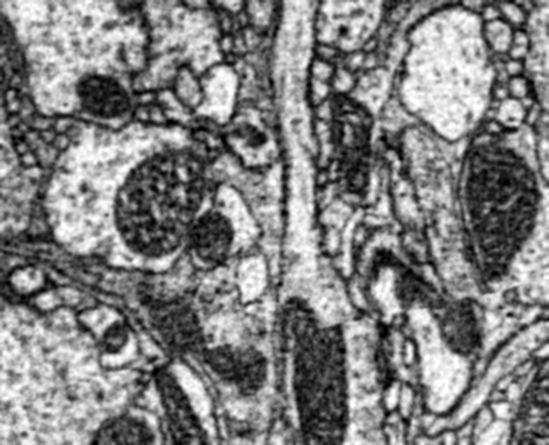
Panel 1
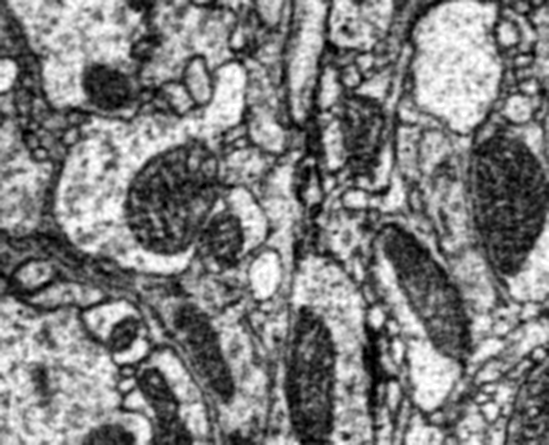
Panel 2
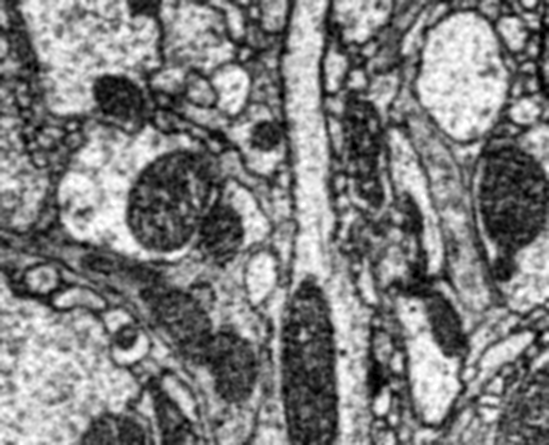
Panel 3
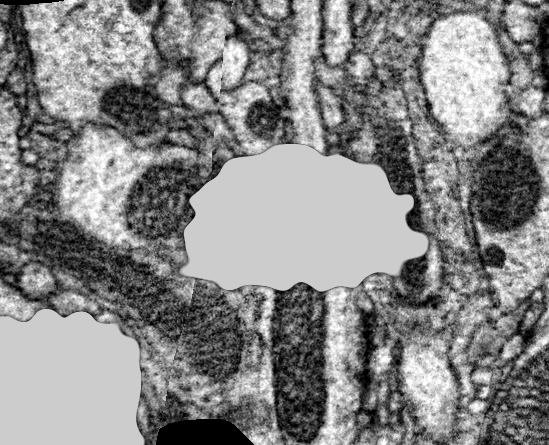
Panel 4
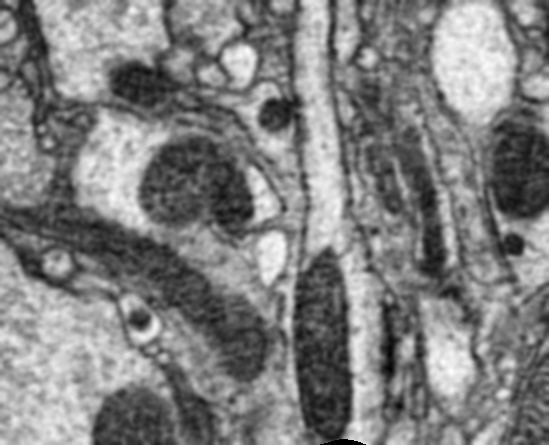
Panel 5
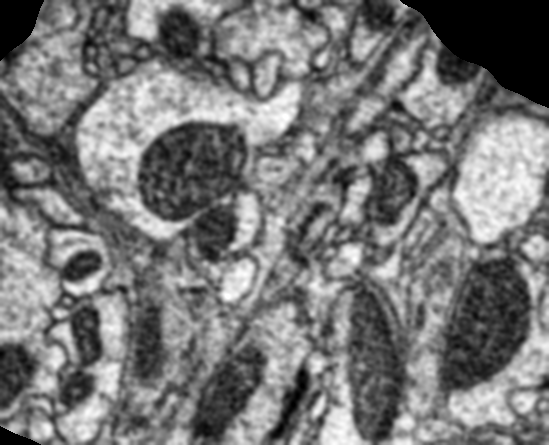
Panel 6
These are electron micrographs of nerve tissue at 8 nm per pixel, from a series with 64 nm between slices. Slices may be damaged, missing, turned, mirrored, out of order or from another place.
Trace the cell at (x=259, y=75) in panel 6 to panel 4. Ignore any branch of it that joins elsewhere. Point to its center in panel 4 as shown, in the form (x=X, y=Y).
(x=197, y=98)

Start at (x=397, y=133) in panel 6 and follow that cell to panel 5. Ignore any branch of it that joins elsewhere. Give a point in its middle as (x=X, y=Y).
(x=368, y=58)

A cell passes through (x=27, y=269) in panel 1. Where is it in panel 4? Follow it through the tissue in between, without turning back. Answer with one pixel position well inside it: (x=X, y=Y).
(x=37, y=281)

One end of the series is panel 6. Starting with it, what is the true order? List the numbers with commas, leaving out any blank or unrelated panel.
6, 2, 1, 3, 5, 4

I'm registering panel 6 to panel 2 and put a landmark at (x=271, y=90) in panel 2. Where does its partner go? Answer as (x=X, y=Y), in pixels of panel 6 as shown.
(x=326, y=119)

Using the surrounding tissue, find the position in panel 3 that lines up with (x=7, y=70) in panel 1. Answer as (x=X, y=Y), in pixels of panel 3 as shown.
(x=18, y=67)

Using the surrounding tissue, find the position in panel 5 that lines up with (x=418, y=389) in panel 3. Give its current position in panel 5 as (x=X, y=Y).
(x=432, y=365)

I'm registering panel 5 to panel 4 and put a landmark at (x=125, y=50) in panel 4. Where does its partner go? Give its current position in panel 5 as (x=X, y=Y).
(x=136, y=32)

